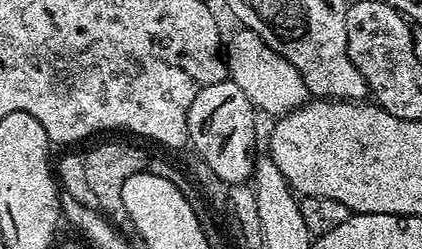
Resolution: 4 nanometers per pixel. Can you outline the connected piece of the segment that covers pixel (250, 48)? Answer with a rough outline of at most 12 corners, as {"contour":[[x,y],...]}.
{"contour":[[253,30],[226,41],[229,79],[271,118],[304,103],[301,74]]}

